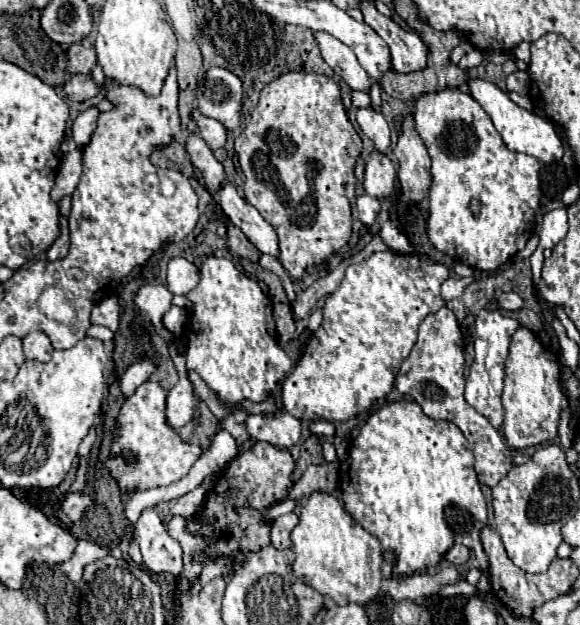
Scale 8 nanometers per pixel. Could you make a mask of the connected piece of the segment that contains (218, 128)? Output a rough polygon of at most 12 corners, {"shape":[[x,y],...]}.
{"shape":[[200,117],[198,133],[212,151],[224,147],[226,129],[216,119]]}

